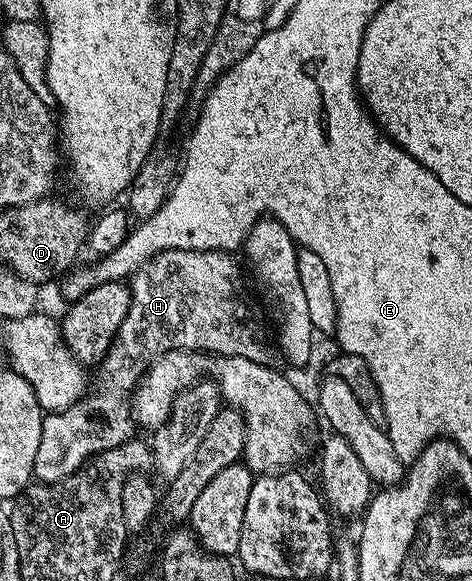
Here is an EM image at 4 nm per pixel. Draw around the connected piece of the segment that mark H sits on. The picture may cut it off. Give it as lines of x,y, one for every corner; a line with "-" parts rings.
218,247
200,251
169,249
151,257
135,270
128,281
130,287
128,313
124,315
124,323
120,323
120,331
97,370
98,386
95,389
93,386
86,396
72,403
72,407
59,413
46,413
43,416
40,447
36,450
34,464
34,477
39,482
49,483
64,479
76,472
83,463
95,457
97,453
122,445
135,436
136,422
128,398
157,357
163,357
173,349
187,351
218,349
214,351
222,355
252,359
261,365
271,364
269,347
261,345
254,338
258,325
250,321
250,305
242,294
242,277
238,274
238,261
226,253
221,253
220,249

